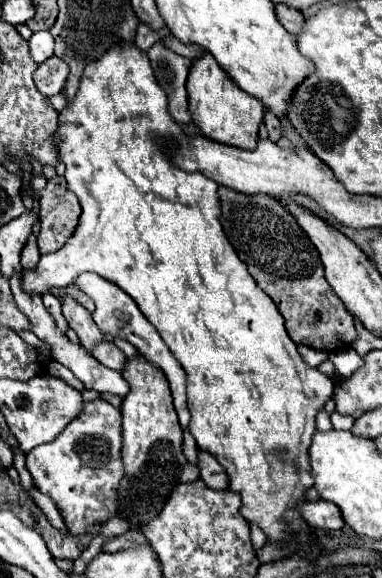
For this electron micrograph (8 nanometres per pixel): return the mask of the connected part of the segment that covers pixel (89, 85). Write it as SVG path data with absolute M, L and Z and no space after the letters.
M121 44L121 46L115 46L109 52L105 52L95 64L89 64L85 68L83 76L81 76L81 84L79 84L79 90L77 90L73 102L65 110L59 112L59 134L61 134L59 152L61 152L61 158L67 166L67 170L65 170L67 188L77 196L77 200L83 208L83 214L81 214L81 222L79 222L75 234L67 240L67 244L61 250L41 256L37 268L21 272L21 278L23 278L21 288L29 290L29 292L45 294L51 288L65 288L65 286L73 284L73 280L81 272L95 272L95 274L103 276L105 280L121 286L135 300L135 304L145 314L145 318L157 328L159 336L163 338L163 342L167 344L167 348L171 350L175 360L185 370L185 374L187 374L187 404L189 404L189 412L191 412L189 432L193 434L199 450L207 450L209 454L213 454L219 460L221 466L227 468L225 472L229 476L229 490L237 492L241 496L241 502L243 502L241 504L241 516L245 516L245 520L249 524L257 524L265 532L267 544L281 546L281 552L285 552L287 556L301 554L303 548L307 544L311 544L311 528L301 518L297 504L305 502L305 492L307 492L307 488L313 486L311 464L309 464L309 446L311 446L311 438L315 434L315 416L333 394L333 380L327 378L317 368L311 368L309 364L303 362L303 358L297 350L297 344L293 344L293 340L285 332L281 312L277 310L273 300L269 300L269 296L265 296L265 292L261 292L261 288L257 288L253 276L245 268L245 262L237 256L235 248L227 240L227 236L221 228L221 222L219 222L221 212L219 212L217 182L213 182L213 180L209 180L207 176L201 176L201 174L183 172L169 160L169 156L163 148L163 142L165 140L183 142L185 132L179 128L179 124L167 112L167 94L157 84L147 54L139 52L135 48L135 44Z

